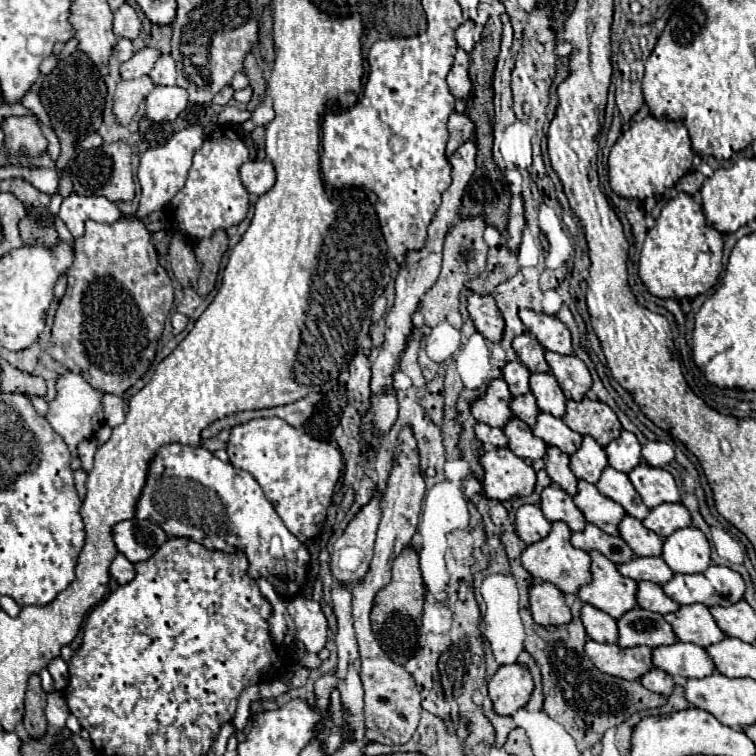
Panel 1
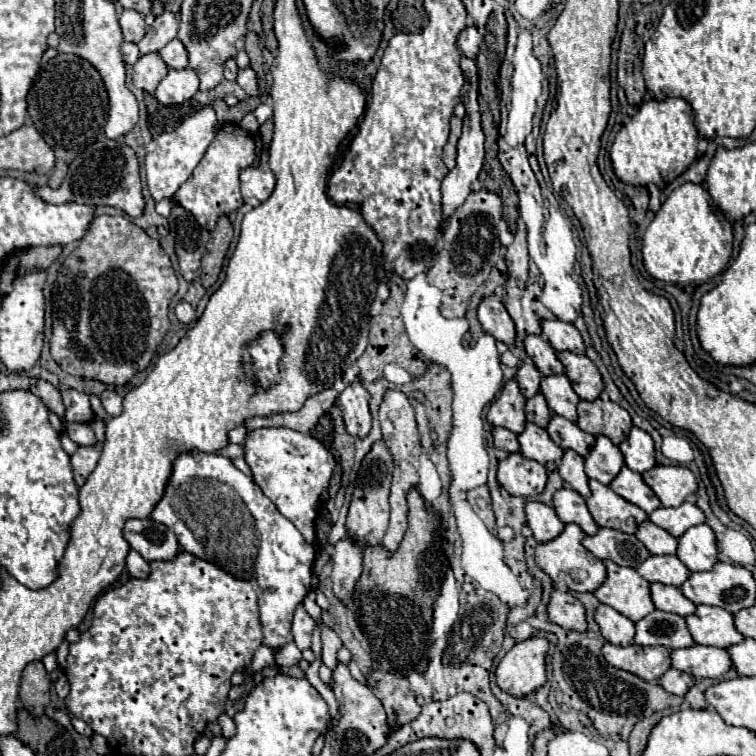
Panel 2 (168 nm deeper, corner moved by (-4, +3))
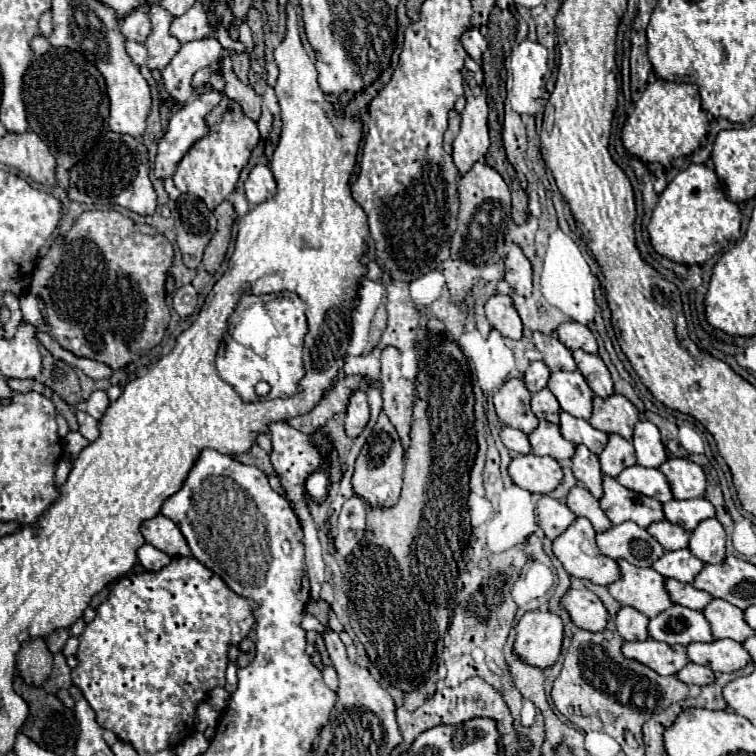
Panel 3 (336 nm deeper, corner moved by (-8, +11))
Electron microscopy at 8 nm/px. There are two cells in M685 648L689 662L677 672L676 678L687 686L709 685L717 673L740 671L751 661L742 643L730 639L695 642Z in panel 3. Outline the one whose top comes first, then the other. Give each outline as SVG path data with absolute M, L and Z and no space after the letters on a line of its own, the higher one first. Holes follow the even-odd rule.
M730 639L695 642L685 648L690 662L706 666L715 674L740 671L751 661L742 643Z
M688 662L686 666L683 666L677 674L676 678L680 682L684 682L687 686L691 684L696 684L696 686L705 686L709 685L711 682L714 682L716 674L710 668L706 666L694 664L694 662Z

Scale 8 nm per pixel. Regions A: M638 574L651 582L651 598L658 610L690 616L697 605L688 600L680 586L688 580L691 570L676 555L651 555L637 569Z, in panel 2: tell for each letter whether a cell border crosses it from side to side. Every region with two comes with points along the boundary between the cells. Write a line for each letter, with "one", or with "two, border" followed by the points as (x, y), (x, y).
A: two, border (651, 583), (658, 581), (679, 587)

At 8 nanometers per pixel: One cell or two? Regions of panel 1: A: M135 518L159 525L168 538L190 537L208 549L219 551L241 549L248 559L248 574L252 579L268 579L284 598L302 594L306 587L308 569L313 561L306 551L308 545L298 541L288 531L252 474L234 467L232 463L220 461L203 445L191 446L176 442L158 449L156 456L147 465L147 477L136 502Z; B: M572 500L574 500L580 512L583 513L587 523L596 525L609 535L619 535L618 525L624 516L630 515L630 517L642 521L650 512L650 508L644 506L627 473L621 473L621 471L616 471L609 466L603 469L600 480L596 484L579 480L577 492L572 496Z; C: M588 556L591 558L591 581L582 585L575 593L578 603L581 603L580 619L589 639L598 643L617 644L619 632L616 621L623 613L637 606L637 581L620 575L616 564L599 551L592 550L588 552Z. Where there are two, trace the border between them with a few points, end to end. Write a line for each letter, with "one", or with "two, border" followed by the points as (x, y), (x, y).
A: one
B: two, border (595, 484), (595, 487), (602, 494), (614, 500), (626, 514)
C: two, border (581, 603), (588, 602), (607, 612), (616, 620)

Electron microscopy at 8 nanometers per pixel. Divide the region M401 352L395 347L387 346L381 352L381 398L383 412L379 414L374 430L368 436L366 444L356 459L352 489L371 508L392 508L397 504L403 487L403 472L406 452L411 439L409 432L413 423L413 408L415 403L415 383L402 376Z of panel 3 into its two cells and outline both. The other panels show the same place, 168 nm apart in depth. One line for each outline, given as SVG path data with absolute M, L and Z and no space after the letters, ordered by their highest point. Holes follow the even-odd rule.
M392 346L385 347L381 352L380 374L383 411L394 425L407 452L411 443L409 432L413 423L415 383L409 382L402 375L401 352Z
M384 411L379 414L373 429L356 459L352 489L356 496L360 496L364 500L369 509L392 508L397 504L403 487L406 452L394 425L390 423Z

